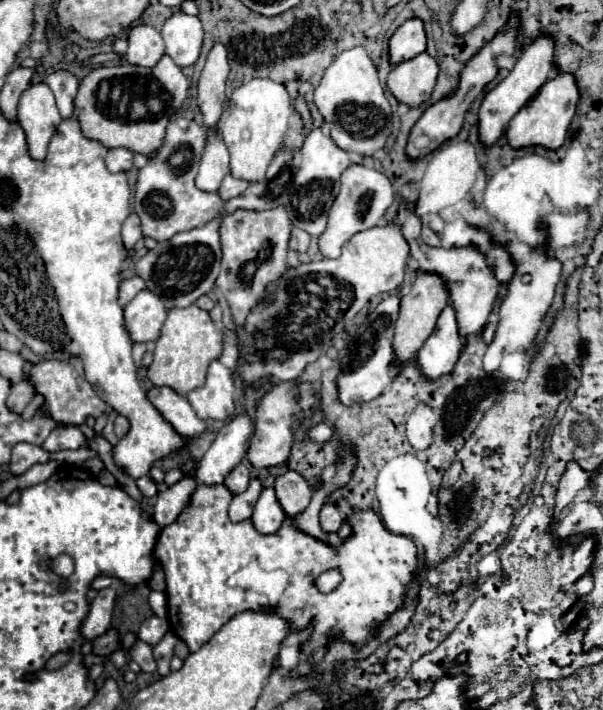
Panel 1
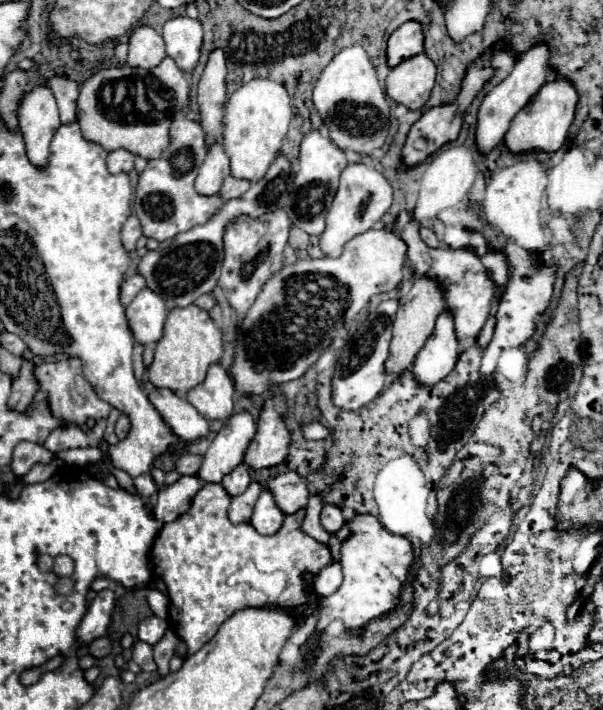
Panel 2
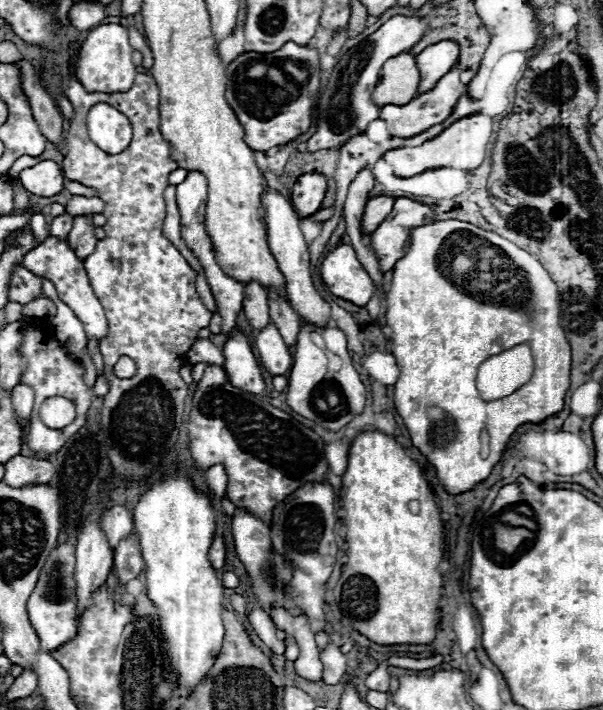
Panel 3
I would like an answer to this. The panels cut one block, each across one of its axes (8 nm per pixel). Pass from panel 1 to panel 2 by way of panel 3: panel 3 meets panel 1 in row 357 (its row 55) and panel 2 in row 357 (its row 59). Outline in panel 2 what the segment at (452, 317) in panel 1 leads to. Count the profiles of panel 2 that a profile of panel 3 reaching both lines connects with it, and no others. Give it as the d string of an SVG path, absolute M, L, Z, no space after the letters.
M444 310L438 320L432 336L426 340L424 348L414 360L414 376L420 384L432 386L452 372L458 360L458 338L454 332L452 314Z

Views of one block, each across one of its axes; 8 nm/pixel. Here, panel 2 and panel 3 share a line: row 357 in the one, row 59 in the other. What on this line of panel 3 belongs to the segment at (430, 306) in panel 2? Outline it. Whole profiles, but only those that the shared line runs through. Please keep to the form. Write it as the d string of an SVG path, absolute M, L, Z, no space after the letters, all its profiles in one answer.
M402 52L382 66L380 82L372 94L372 100L378 106L386 106L388 102L410 102L418 92L418 82L420 72L416 58L410 52Z

